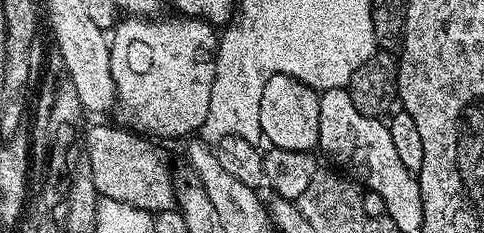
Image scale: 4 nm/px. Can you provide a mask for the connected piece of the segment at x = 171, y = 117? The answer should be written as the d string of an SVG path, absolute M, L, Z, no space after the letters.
M176 17L173 23L150 22L154 21L125 18L117 22L116 36L111 36L110 73L119 106L124 106L132 118L131 126L148 137L165 135L172 139L175 135L199 132L208 116L216 76L217 28L187 17Z

